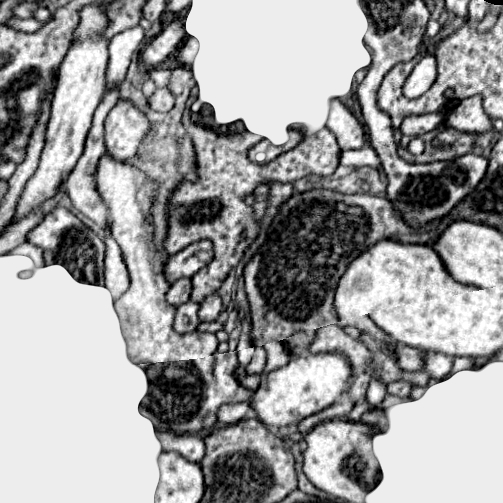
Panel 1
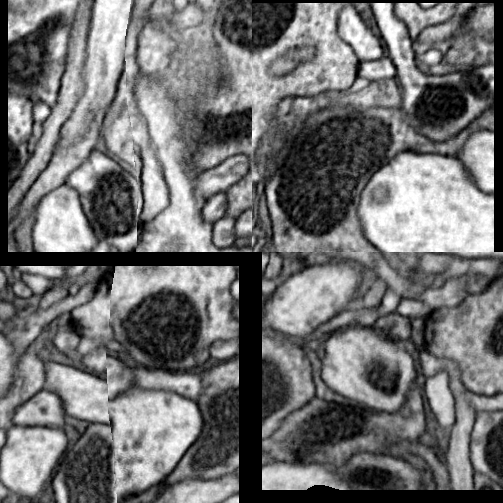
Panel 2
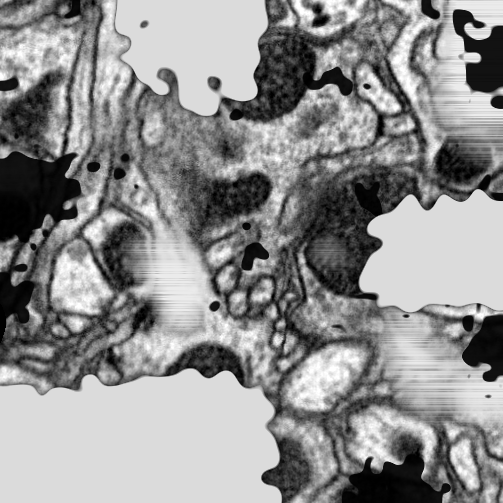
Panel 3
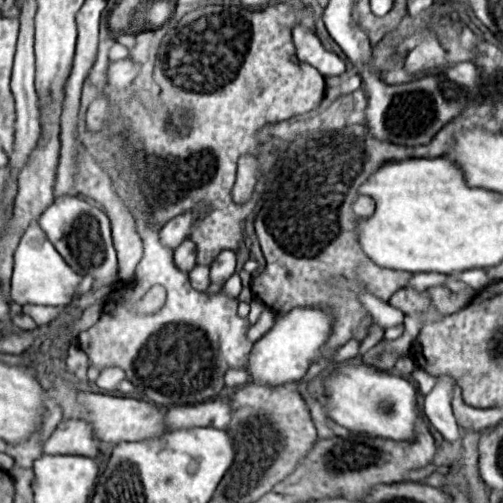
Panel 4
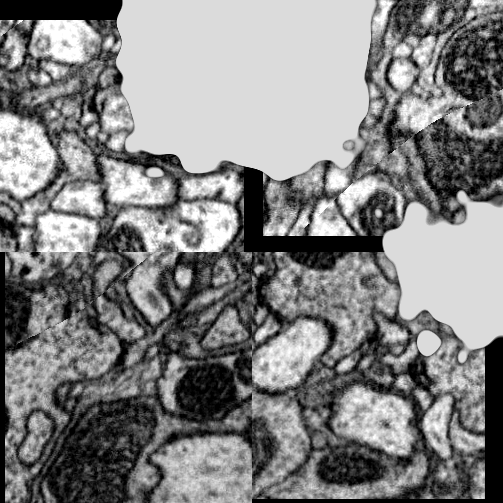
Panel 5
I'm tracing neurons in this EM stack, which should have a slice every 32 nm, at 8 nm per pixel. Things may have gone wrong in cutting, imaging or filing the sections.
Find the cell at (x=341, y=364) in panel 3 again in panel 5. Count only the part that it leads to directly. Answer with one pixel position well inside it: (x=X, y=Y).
(x=283, y=364)

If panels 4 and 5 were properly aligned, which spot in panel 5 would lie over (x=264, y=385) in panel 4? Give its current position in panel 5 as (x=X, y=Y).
(x=264, y=389)

